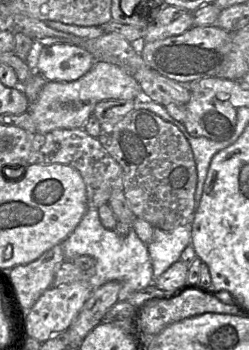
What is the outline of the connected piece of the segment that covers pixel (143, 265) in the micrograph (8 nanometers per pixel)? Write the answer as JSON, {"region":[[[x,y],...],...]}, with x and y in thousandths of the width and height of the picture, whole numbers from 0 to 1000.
{"region":[[[353,594],[309,649],[249,691],[257,743],[353,729],[382,743],[382,780],[357,794],[369,826],[438,803],[478,803],[490,814],[474,860],[502,860],[530,837],[570,829],[614,809],[614,760],[590,697],[570,691],[526,651],[506,674],[422,651],[402,631],[390,597]]]}

